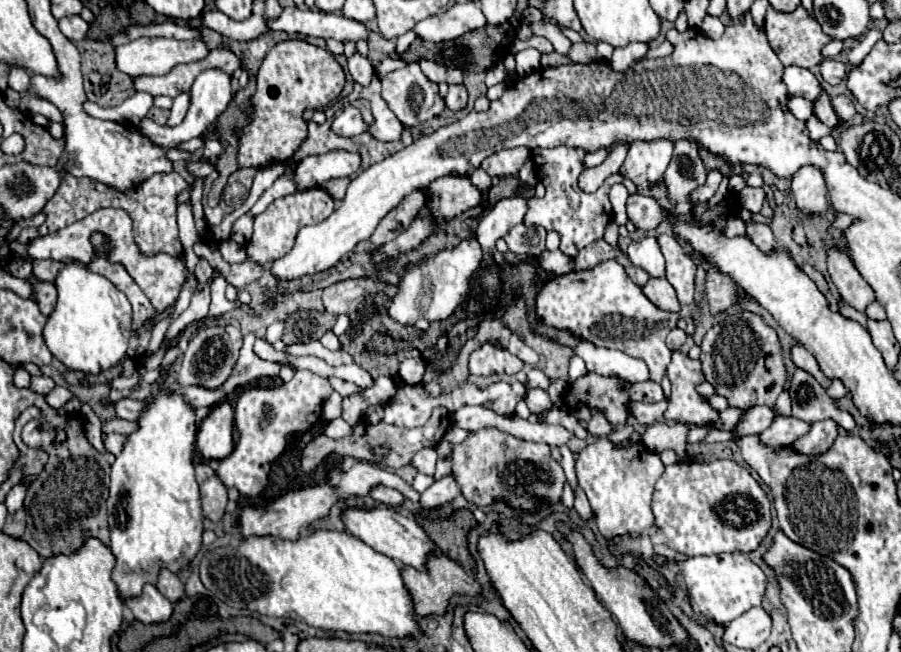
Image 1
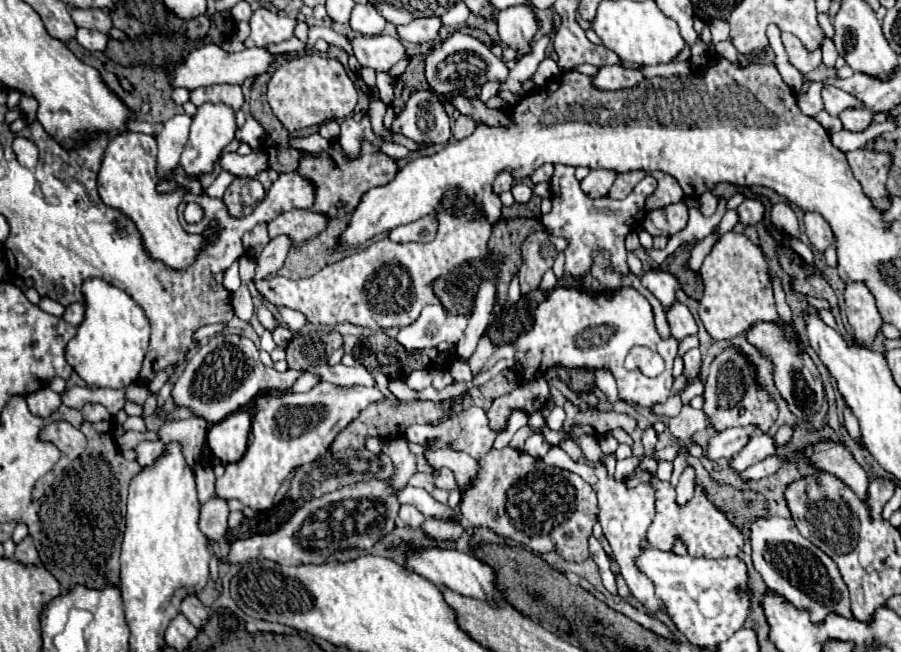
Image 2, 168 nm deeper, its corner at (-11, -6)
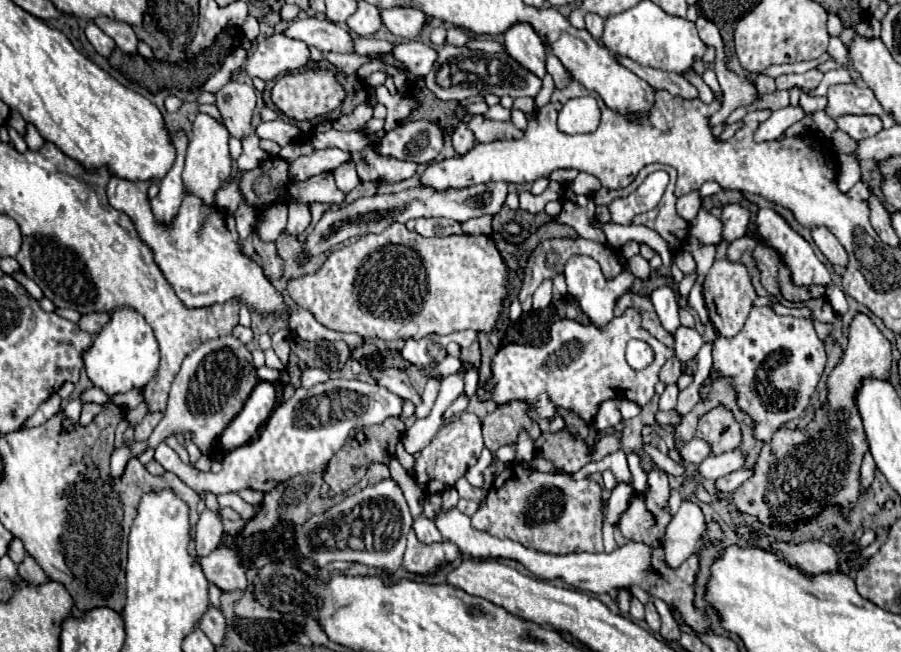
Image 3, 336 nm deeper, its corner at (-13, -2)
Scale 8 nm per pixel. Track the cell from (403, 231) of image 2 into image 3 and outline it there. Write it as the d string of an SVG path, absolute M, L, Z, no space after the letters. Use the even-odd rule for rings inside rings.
M419 218L407 222L407 226L421 236L451 236L451 234L463 234L461 224L447 218Z

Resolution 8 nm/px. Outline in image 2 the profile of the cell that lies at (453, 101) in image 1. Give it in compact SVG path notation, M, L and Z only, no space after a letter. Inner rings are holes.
M461 114L461 116L455 120L453 136L455 136L457 140L461 140L461 138L469 136L469 134L475 130L475 126L477 126L477 122L475 122L471 116L463 116L463 114Z

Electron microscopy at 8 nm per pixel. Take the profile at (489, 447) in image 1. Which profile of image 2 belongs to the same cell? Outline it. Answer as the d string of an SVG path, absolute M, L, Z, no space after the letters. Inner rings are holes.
M511 446L503 450L491 448L479 460L479 466L481 470L475 476L475 480L461 492L459 508L461 508L463 518L467 518L473 526L487 526L495 534L513 538L515 542L537 552L559 550L565 560L573 560L573 562L583 562L589 556L587 538L597 518L597 498L595 498L593 488L589 488L585 480L561 468L553 468L553 472L549 472L551 468L543 460L533 458L527 452L515 450Z

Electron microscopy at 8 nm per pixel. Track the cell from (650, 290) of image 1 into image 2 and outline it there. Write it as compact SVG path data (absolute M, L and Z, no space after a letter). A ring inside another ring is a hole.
M675 300L667 310L667 322L671 326L671 336L677 340L683 340L689 334L697 334L697 322L691 310L679 300Z

